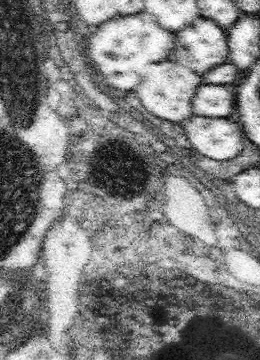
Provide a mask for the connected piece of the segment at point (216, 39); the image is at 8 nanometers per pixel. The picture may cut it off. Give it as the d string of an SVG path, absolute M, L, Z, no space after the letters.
M198 16L192 26L176 34L176 56L182 66L206 74L229 58L227 33L212 19Z

